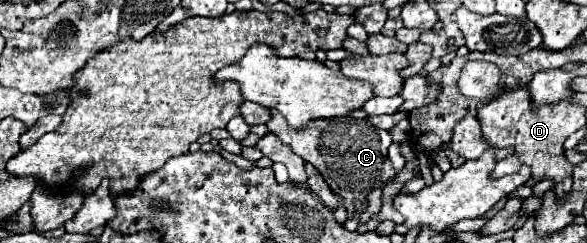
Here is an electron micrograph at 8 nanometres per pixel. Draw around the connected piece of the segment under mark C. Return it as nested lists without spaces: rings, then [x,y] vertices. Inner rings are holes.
[[[273,109],[271,119],[267,121],[267,129],[275,133],[283,143],[287,143],[293,153],[319,169],[327,185],[345,199],[347,213],[353,213],[355,199],[365,199],[371,189],[381,187],[385,181],[391,181],[395,177],[395,171],[387,159],[387,149],[391,145],[389,131],[377,129],[365,119],[331,117],[311,121],[305,129],[293,129],[291,125],[287,125],[285,117],[281,117],[281,113]]]

